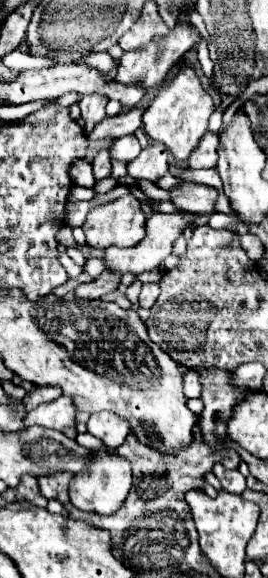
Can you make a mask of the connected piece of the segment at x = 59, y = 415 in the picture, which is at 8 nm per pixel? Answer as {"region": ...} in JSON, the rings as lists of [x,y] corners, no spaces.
{"region":[[[60,396],[58,400],[42,404],[36,410],[28,412],[28,416],[24,418],[24,426],[40,424],[40,426],[46,426],[46,428],[60,430],[66,436],[74,438],[76,436],[74,416],[76,416],[76,408],[74,408],[72,400],[68,396]]]}

